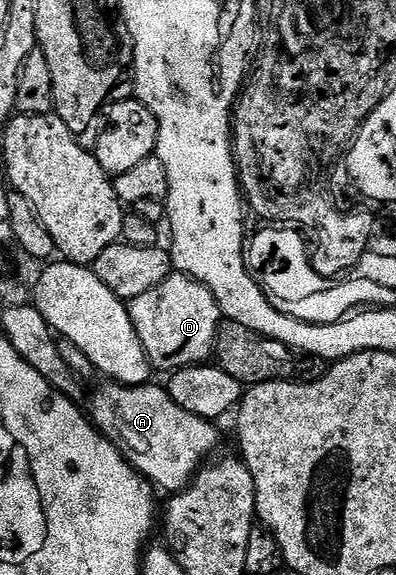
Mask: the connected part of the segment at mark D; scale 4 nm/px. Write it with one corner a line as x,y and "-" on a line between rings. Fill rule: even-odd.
182,274
167,276
161,286
153,286
153,290
130,300
129,311
133,330
141,338
152,369
164,368
164,373
170,374
180,368
206,365
212,359
221,313
217,298
201,282

